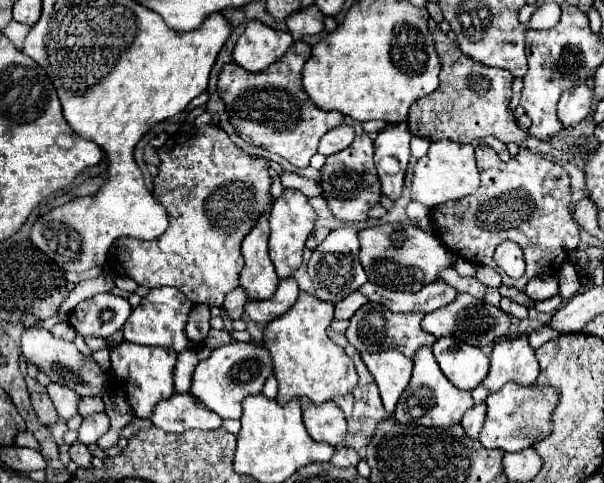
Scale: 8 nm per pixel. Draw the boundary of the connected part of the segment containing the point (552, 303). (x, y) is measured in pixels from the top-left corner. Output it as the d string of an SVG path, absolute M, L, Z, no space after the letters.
M555 295L555 297L551 297L551 299L547 299L547 301L537 301L537 303L533 303L533 307L539 311L539 313L553 313L553 311L557 311L559 307L561 307L561 297L559 295Z

